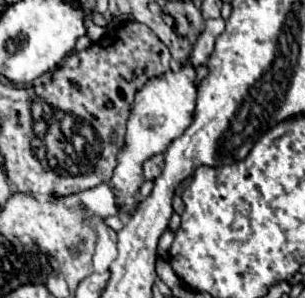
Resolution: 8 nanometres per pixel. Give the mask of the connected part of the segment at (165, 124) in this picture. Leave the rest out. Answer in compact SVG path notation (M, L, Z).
M184 64L178 72L168 72L160 78L150 80L134 98L134 108L128 118L128 132L126 132L126 148L118 154L118 166L114 176L110 178L116 194L116 204L124 210L136 208L134 194L144 182L142 164L152 158L154 154L162 154L168 150L170 142L192 124L194 120L194 102L196 102L196 86L194 86L196 70L190 64Z

